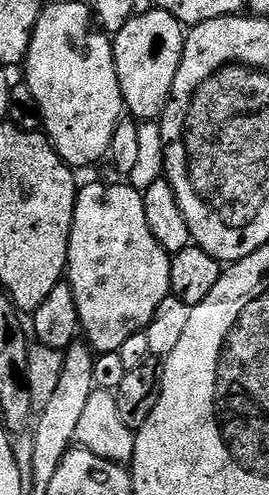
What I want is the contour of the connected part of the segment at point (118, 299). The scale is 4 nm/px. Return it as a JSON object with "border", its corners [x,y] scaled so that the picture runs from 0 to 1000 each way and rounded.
{"border":[[[346,366],[286,384],[245,570],[268,578],[297,669],[346,711],[442,709],[476,683],[558,657],[572,624],[639,586],[639,529],[558,471],[535,398],[502,378]]]}

